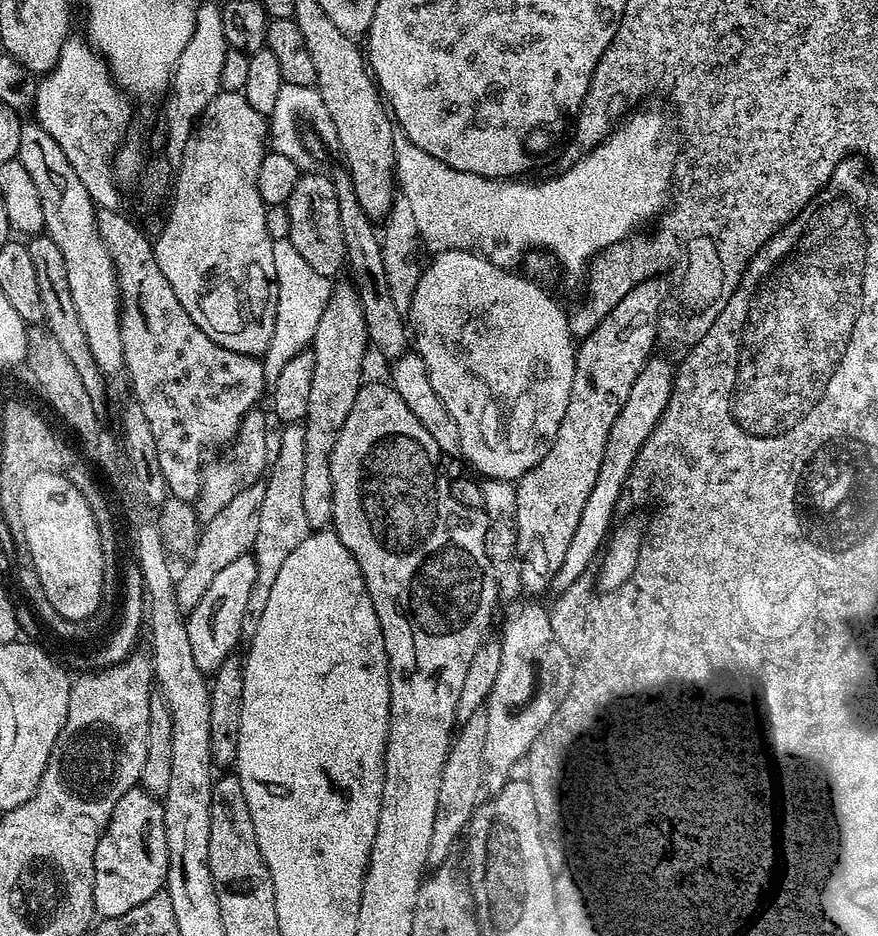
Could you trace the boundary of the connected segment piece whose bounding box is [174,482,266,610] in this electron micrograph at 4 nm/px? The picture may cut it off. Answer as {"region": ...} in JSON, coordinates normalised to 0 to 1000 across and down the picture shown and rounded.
{"region":[[[293,515],[280,519],[280,524],[271,524],[244,553],[239,553],[228,565],[228,573],[224,575],[224,587],[221,592],[208,604],[210,612],[202,614],[198,620],[200,632],[200,645],[206,652],[218,652],[226,647],[230,635],[239,622],[244,622],[245,615],[267,596],[281,594],[286,591],[289,575],[294,575],[294,549],[298,545],[298,532],[303,532],[303,524],[300,516]]]}

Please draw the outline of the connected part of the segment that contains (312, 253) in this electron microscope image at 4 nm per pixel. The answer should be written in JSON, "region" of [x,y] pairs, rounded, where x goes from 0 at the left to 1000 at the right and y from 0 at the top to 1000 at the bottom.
{"region":[[[344,186],[339,189],[335,203],[330,203],[326,219],[328,223],[328,251],[326,254],[335,263],[335,267],[339,267],[339,271],[344,271],[344,276],[349,276],[349,280],[356,288],[362,288],[362,293],[378,297],[382,296],[382,291],[386,286],[388,290],[394,282],[392,277],[392,255],[385,237],[385,212],[380,207],[380,199],[375,189],[351,187],[355,186]]]}

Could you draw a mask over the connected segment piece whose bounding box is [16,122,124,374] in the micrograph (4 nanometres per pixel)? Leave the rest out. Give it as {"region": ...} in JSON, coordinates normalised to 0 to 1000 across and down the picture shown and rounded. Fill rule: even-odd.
{"region":[[[24,131],[18,167],[25,173],[25,177],[30,177],[30,183],[34,185],[34,190],[43,203],[43,212],[48,212],[50,248],[62,256],[74,277],[80,315],[84,321],[89,340],[92,341],[98,365],[101,366],[101,372],[115,396],[120,400],[128,400],[132,396],[136,399],[141,391],[139,357],[137,356],[137,311],[132,304],[132,290],[128,283],[128,277],[112,250],[110,219],[105,217],[98,199],[93,199],[93,190],[89,190],[87,183],[80,177],[75,165],[71,165],[71,156],[66,156],[66,152],[62,152],[62,147],[57,147],[57,143],[46,131],[35,131]]]}

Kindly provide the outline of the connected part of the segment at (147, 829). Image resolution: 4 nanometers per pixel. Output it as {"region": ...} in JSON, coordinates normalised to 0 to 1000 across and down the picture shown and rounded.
{"region":[[[158,840],[144,844],[125,870],[125,878],[107,908],[107,968],[114,981],[134,981],[166,959],[175,959],[191,939],[187,860]]]}

